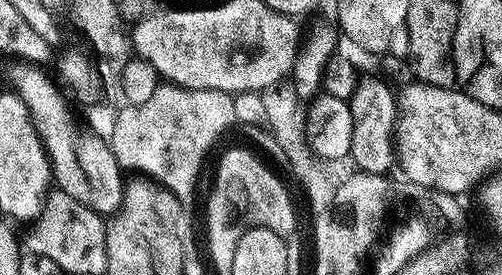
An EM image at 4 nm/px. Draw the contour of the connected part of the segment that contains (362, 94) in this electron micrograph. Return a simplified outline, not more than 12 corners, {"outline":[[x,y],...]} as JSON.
{"outline":[[358,77],[349,158],[362,174],[395,166],[397,99]]}

